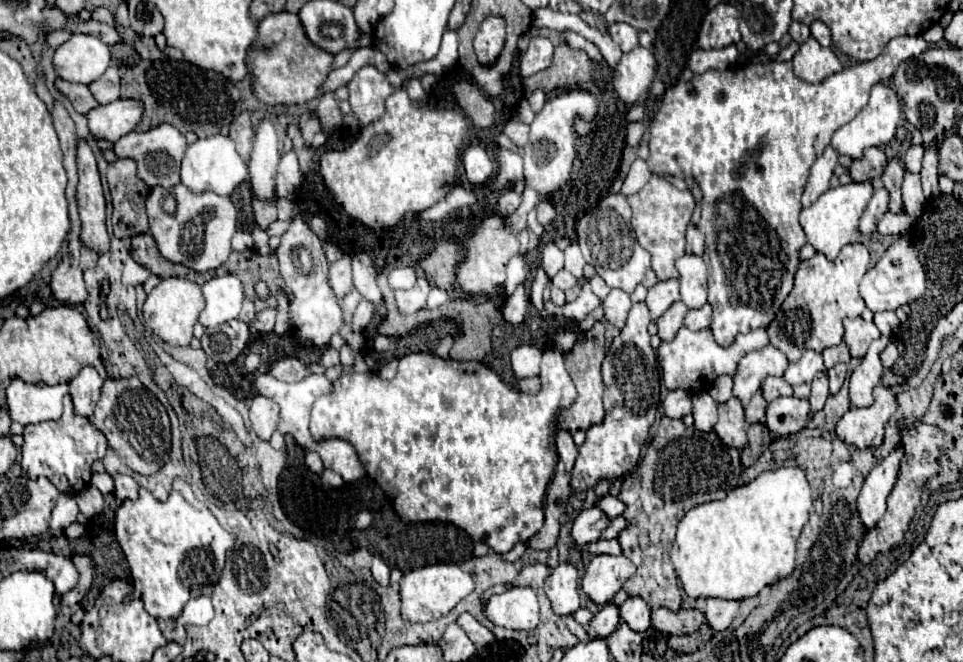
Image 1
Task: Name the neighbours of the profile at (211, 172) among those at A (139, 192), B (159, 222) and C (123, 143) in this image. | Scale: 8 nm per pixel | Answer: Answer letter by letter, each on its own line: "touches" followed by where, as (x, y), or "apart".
A: apart
B: touches (203, 192)
C: touches (181, 163)

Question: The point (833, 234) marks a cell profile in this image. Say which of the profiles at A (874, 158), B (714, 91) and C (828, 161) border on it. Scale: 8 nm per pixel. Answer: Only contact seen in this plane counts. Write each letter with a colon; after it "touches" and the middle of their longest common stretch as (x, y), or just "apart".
A: touches (863, 181)
B: touches (801, 226)
C: touches (816, 200)

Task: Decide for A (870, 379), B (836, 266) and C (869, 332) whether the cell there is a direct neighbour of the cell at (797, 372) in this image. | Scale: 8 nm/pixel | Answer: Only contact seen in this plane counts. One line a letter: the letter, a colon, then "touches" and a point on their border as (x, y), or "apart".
A: apart
B: touches (803, 353)
C: apart

